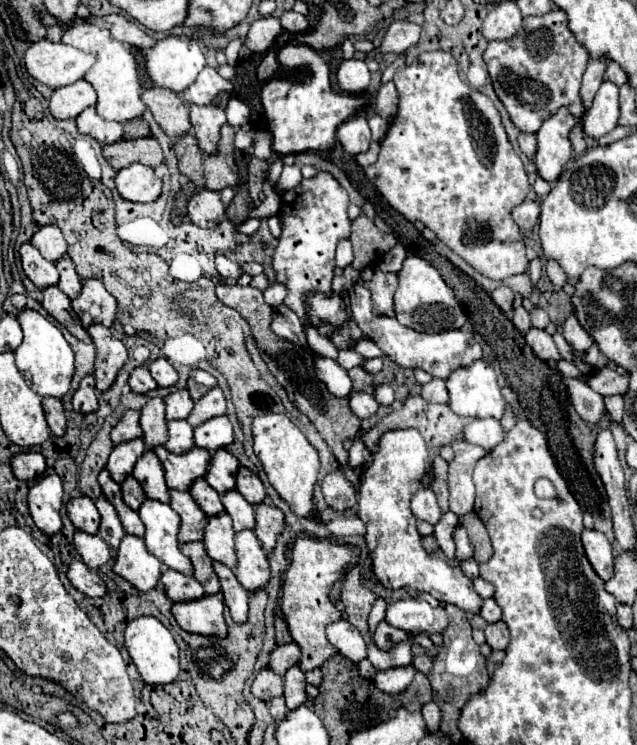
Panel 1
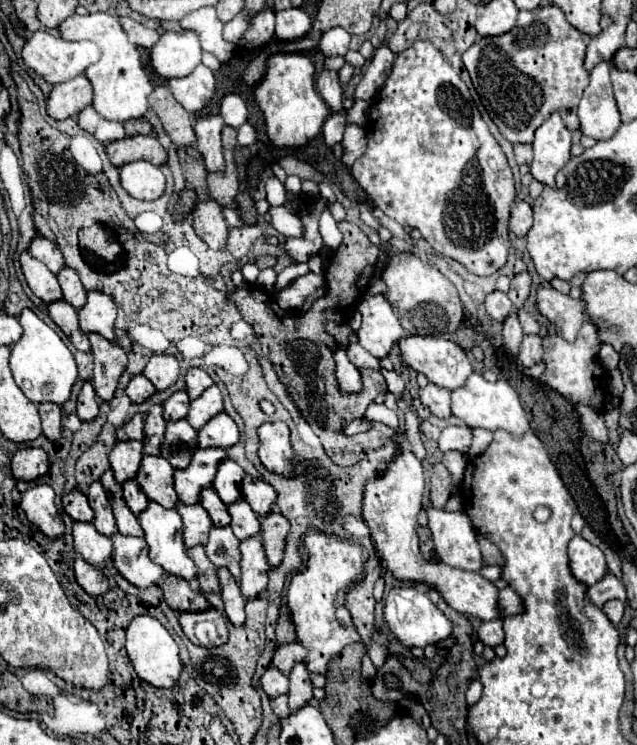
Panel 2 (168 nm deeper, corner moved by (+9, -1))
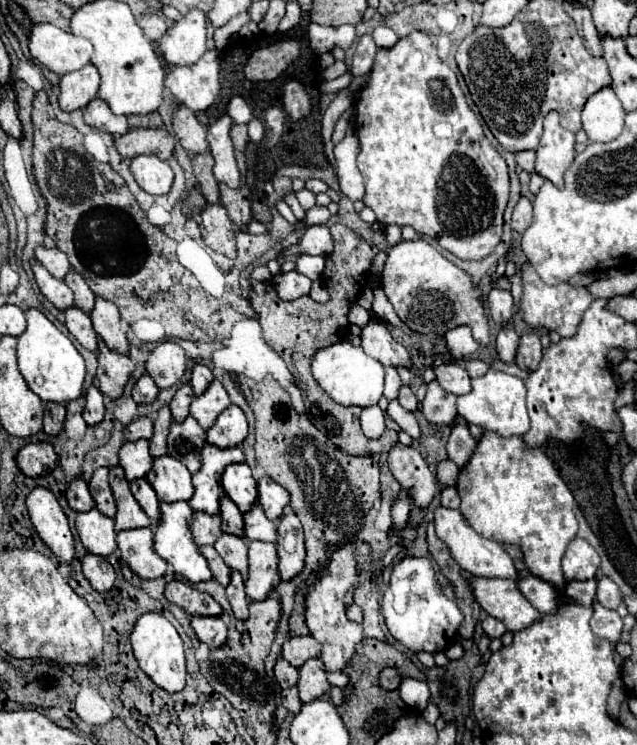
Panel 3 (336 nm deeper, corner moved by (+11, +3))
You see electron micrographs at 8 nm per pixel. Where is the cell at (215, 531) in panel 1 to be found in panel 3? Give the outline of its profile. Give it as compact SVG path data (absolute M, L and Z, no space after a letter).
M223 533L213 547L231 569L237 569L241 577L247 579L247 541L243 537Z

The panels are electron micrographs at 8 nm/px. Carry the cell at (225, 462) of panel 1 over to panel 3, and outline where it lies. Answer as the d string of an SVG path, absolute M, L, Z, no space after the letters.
M247 463L227 465L225 473L221 477L221 485L223 485L227 497L239 507L241 513L249 511L251 505L257 501L257 483L255 483Z

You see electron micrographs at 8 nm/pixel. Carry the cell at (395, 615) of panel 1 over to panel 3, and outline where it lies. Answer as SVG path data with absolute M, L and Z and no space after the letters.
M407 557L393 567L381 609L389 633L411 651L437 653L447 649L455 643L457 627L463 621L463 615L457 609L455 601L441 595L431 561L425 557Z

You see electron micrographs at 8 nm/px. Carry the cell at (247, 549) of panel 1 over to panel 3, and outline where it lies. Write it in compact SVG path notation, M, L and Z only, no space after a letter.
M249 541L249 579L245 581L245 593L251 601L267 599L269 591L281 581L277 563L275 543Z

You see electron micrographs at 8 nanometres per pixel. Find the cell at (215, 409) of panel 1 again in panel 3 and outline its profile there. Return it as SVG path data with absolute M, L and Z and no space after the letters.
M213 379L211 385L205 389L205 393L193 399L189 411L191 411L191 417L193 417L203 429L209 429L209 427L215 423L217 415L219 415L223 409L227 409L229 405L231 405L231 401L229 401L229 397L227 397L227 391L223 389L223 385L221 385L217 379Z

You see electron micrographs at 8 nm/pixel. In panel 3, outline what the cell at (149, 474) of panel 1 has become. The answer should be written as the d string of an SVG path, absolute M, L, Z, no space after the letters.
M169 455L155 457L153 469L147 473L145 479L151 483L157 497L165 503L187 501L193 495L189 469L179 459L173 459Z

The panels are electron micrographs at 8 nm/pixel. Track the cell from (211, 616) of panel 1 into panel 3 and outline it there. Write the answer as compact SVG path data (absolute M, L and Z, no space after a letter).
M191 617L191 627L209 649L221 647L227 639L227 625L221 617Z

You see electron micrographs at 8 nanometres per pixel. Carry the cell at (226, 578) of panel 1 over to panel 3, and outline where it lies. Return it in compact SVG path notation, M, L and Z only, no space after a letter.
M231 571L231 581L227 585L227 599L231 603L231 609L233 609L233 615L237 619L245 619L249 613L247 613L247 595L245 595L245 589L243 589L243 579L239 575L239 571Z

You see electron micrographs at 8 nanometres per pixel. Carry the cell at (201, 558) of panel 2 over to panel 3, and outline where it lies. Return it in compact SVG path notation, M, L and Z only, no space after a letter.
M207 545L207 547L199 547L199 551L201 551L201 555L209 561L209 569L211 569L211 573L213 573L213 579L215 579L219 585L227 587L231 569L225 565L225 561L221 559L221 555L219 555L211 545Z

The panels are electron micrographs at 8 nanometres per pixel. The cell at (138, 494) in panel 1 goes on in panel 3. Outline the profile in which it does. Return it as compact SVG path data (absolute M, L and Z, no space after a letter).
M137 479L137 481L131 481L131 493L135 497L135 501L141 505L141 509L153 519L153 521L159 521L159 499L153 491L153 487L147 483L147 479Z

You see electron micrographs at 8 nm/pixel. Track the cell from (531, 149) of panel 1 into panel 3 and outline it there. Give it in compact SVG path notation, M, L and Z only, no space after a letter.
M521 151L521 153L515 153L515 161L517 161L517 165L521 165L525 171L533 171L533 165L535 165L535 151Z

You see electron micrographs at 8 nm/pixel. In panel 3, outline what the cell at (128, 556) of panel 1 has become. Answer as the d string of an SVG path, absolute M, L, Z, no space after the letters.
M149 527L117 533L121 559L141 579L157 579L167 571L167 563L153 551L153 531Z

